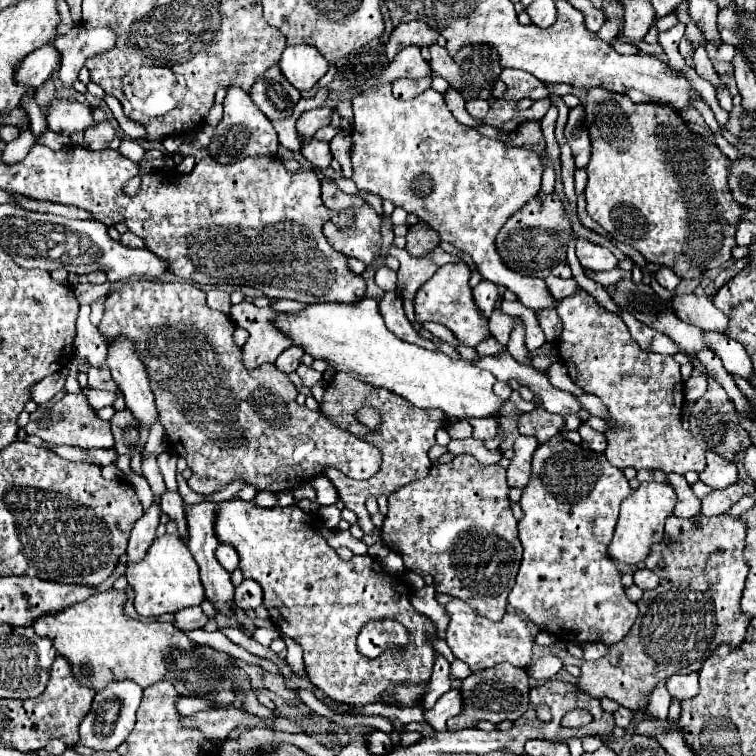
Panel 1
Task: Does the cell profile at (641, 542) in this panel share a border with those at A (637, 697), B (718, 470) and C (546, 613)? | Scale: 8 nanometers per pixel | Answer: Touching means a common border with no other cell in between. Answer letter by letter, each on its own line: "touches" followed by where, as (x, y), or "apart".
A: touches (650, 548)
B: apart
C: touches (614, 528)

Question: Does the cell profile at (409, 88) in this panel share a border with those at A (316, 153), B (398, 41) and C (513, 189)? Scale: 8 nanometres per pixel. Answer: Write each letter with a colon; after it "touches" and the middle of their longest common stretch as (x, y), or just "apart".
A: apart
B: apart
C: touches (406, 99)

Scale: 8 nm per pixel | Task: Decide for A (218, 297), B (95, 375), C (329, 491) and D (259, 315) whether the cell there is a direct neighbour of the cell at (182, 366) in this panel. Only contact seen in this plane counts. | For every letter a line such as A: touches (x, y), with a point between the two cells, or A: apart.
A: touches (213, 308)
B: apart
C: touches (313, 476)
D: touches (254, 367)

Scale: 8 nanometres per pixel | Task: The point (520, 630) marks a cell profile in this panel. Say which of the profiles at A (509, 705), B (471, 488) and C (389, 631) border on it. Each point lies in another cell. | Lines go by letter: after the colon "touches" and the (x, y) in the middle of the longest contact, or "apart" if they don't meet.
A: touches (500, 663)
B: touches (477, 612)
C: apart

